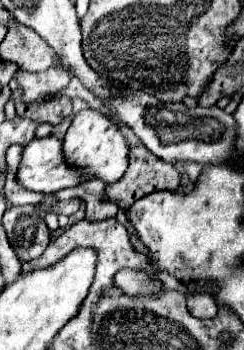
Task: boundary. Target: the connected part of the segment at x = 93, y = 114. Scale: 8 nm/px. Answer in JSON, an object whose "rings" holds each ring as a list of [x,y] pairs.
{"rings":[[[82,110],[76,114],[64,136],[62,156],[64,162],[68,162],[68,166],[82,170],[80,176],[84,182],[98,178],[106,184],[114,184],[124,176],[128,168],[128,144],[124,136],[120,134],[120,130],[116,128],[110,116],[104,116],[96,110]]]}

